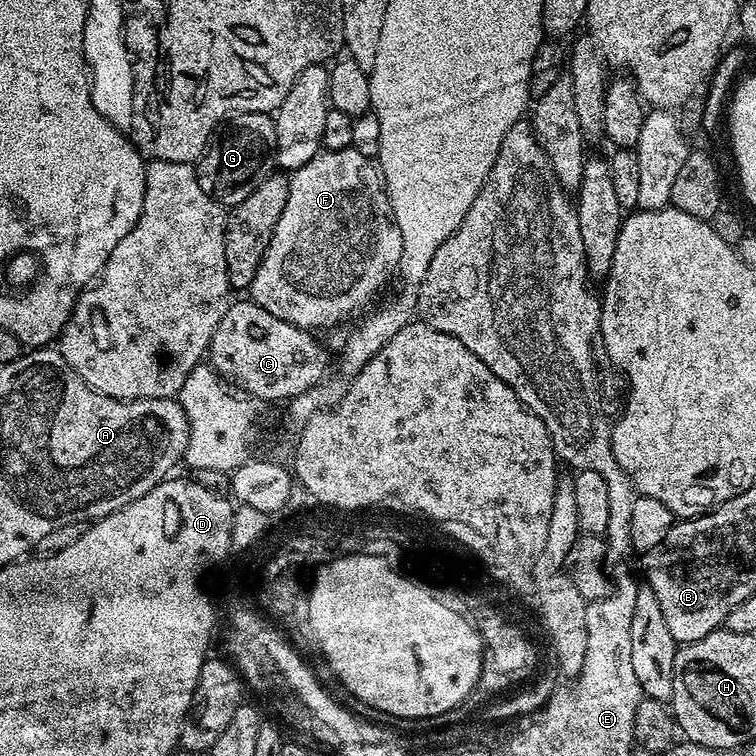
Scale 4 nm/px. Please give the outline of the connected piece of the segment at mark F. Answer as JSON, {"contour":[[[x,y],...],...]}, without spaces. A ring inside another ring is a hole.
{"contour":[[[347,148],[346,150],[320,151],[306,162],[296,172],[291,173],[288,185],[290,194],[286,198],[286,206],[282,210],[282,218],[278,218],[278,226],[274,226],[274,238],[270,238],[270,246],[266,246],[266,254],[262,258],[262,266],[258,266],[258,274],[254,274],[254,282],[250,289],[251,303],[262,306],[262,310],[274,314],[280,322],[290,322],[299,328],[317,330],[316,328],[332,328],[351,316],[359,317],[365,311],[364,307],[380,292],[380,287],[387,282],[400,267],[402,258],[402,234],[396,225],[396,219],[392,213],[392,207],[388,201],[388,187],[384,184],[384,173],[380,165],[373,157],[358,154],[358,150]]]}

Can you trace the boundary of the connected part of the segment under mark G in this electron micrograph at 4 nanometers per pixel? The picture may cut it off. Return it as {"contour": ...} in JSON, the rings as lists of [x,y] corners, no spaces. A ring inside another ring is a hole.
{"contour":[[[237,112],[227,117],[212,133],[212,139],[198,161],[196,177],[219,204],[231,206],[242,202],[267,176],[273,175],[276,163],[276,121],[267,112]]]}

